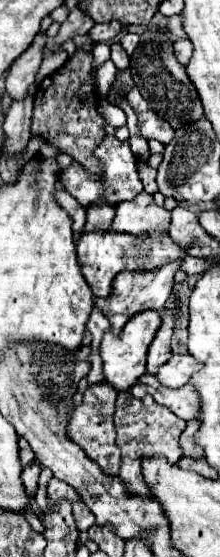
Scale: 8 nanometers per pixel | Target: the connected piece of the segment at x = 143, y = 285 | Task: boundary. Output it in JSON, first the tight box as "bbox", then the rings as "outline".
{"bbox":[95,263,179,335],"outline":[[[167,263],[165,267],[161,267],[155,273],[131,273],[131,271],[123,271],[113,279],[111,285],[111,293],[109,297],[101,299],[97,297],[95,307],[111,321],[111,333],[119,335],[123,325],[135,315],[135,313],[143,313],[149,309],[163,309],[171,289],[173,289],[173,275],[179,269],[179,263]]]}

